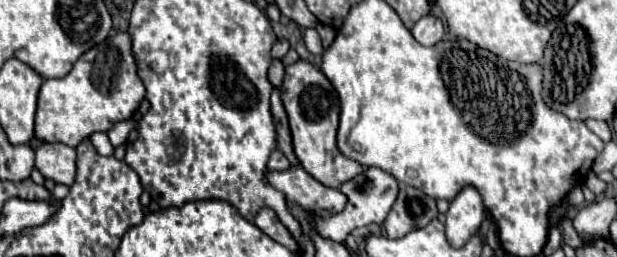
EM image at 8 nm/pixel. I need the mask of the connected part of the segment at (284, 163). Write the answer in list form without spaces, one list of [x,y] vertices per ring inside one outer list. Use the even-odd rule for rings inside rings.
[[[275,149],[273,153],[271,153],[271,157],[269,157],[269,169],[271,171],[285,171],[285,169],[289,169],[291,167],[291,163],[287,161],[287,157],[279,151],[279,149]]]

